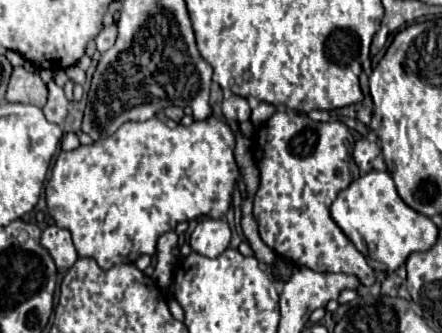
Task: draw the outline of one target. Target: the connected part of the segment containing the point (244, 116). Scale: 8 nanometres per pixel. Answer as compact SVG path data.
M231 96L231 98L223 100L223 116L227 120L245 122L245 120L249 120L249 114L251 114L251 108L249 108L249 104L247 104L245 98Z

